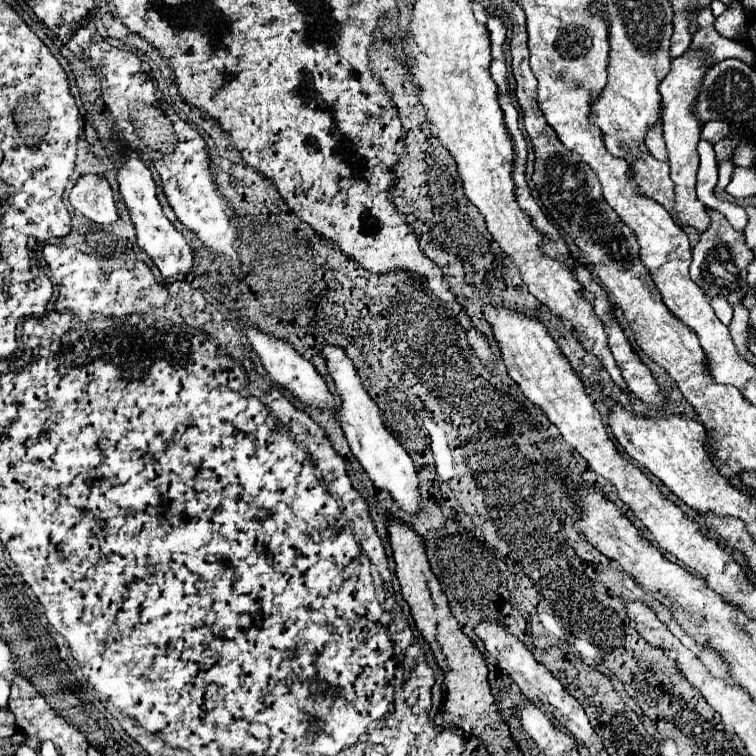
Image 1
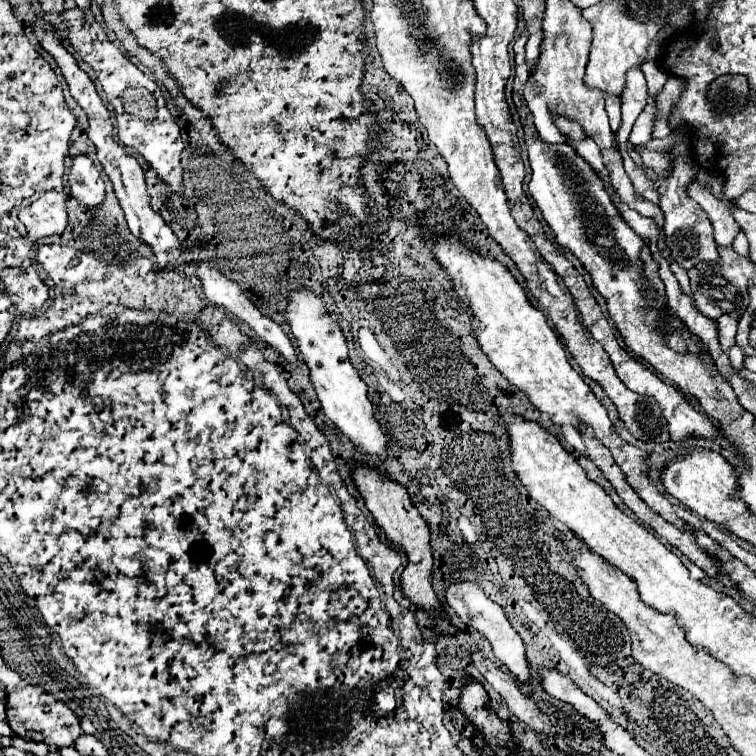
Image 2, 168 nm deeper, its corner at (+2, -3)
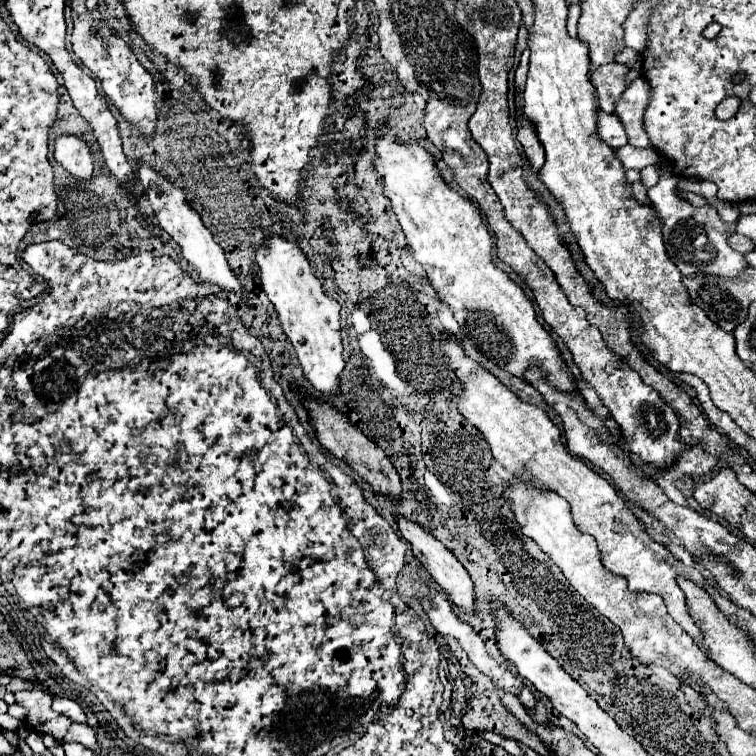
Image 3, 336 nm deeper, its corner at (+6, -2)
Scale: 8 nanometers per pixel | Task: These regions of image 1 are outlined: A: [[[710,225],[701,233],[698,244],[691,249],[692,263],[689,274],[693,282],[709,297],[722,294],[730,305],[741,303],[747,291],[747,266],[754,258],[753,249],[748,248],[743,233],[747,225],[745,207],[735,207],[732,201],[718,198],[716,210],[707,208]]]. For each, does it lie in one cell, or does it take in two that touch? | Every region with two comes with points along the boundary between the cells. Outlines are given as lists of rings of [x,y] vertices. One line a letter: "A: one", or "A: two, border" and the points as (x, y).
A: two, border (716, 210), (729, 221), (742, 232)

